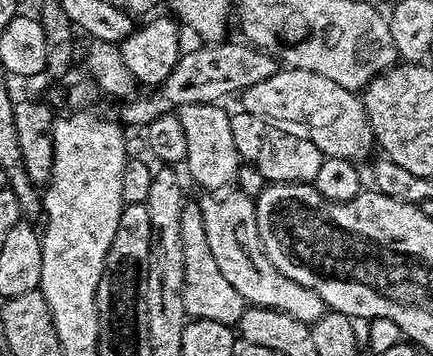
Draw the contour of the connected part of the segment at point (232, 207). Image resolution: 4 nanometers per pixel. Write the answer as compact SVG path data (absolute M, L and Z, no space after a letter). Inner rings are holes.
M239 192L227 194L204 196L204 199L199 199L198 202L202 220L206 224L206 244L210 244L210 252L214 252L218 268L222 268L222 276L226 276L230 284L234 284L234 289L244 297L248 306L286 312L286 316L294 316L294 320L302 320L309 324L317 322L326 313L324 301L320 299L318 292L302 288L302 284L278 272L278 268L270 264L266 252L260 247L255 201Z

